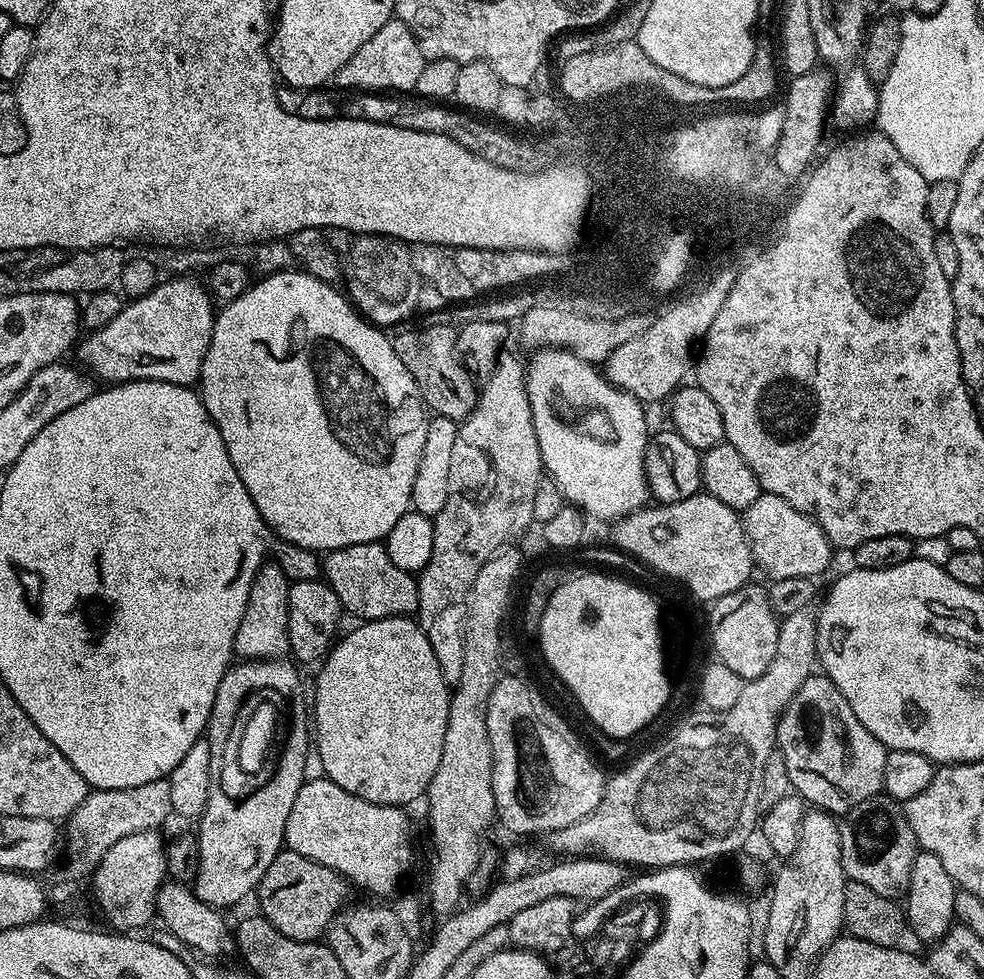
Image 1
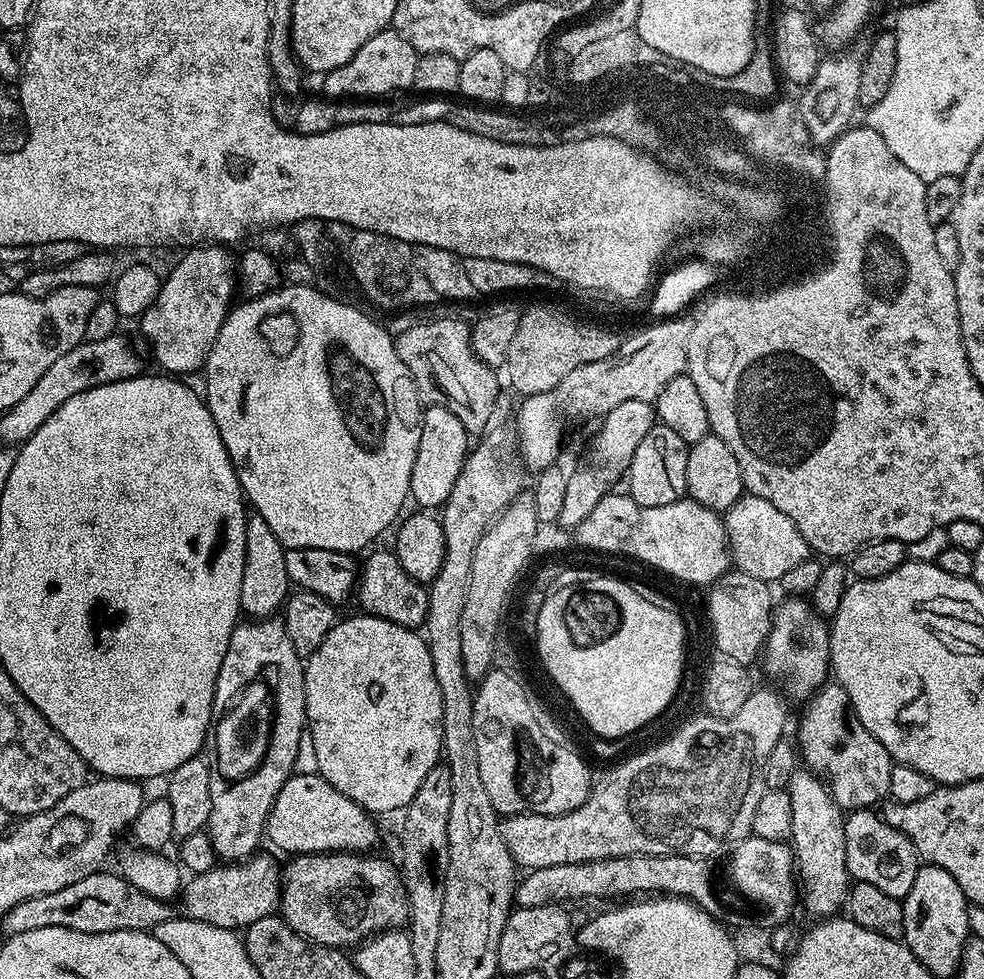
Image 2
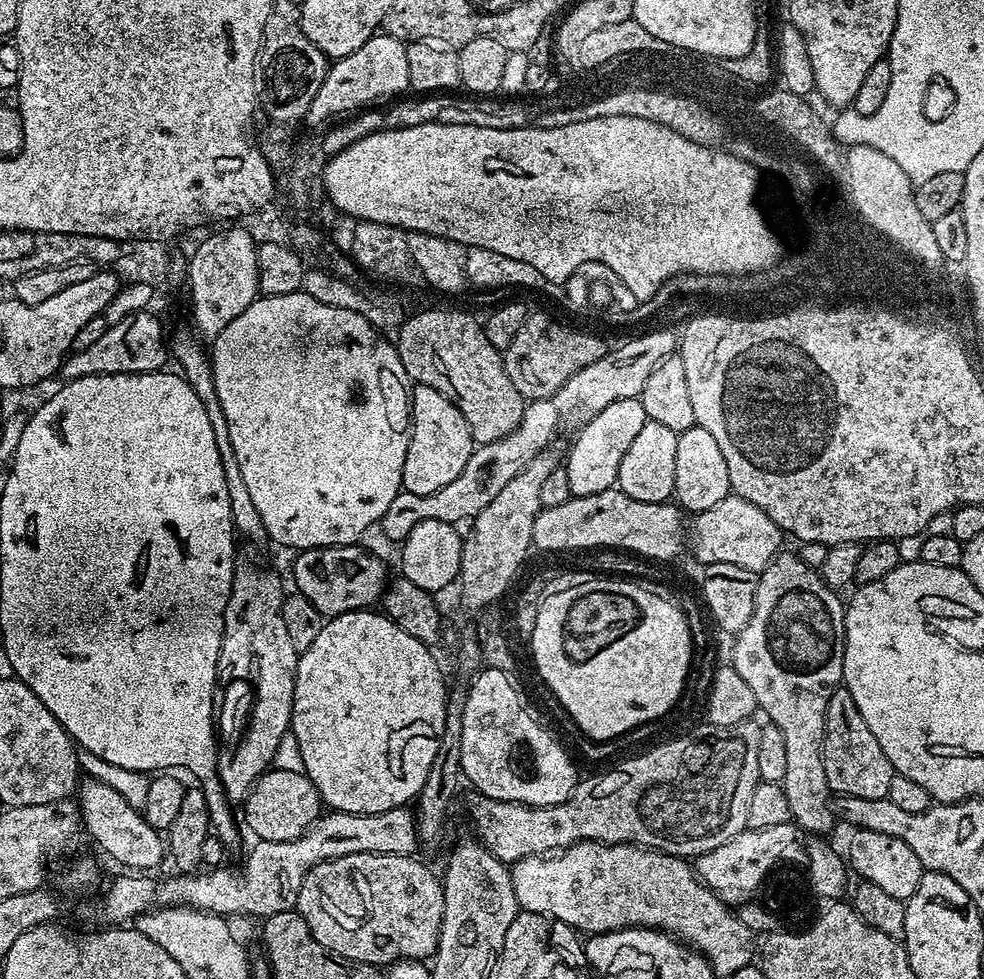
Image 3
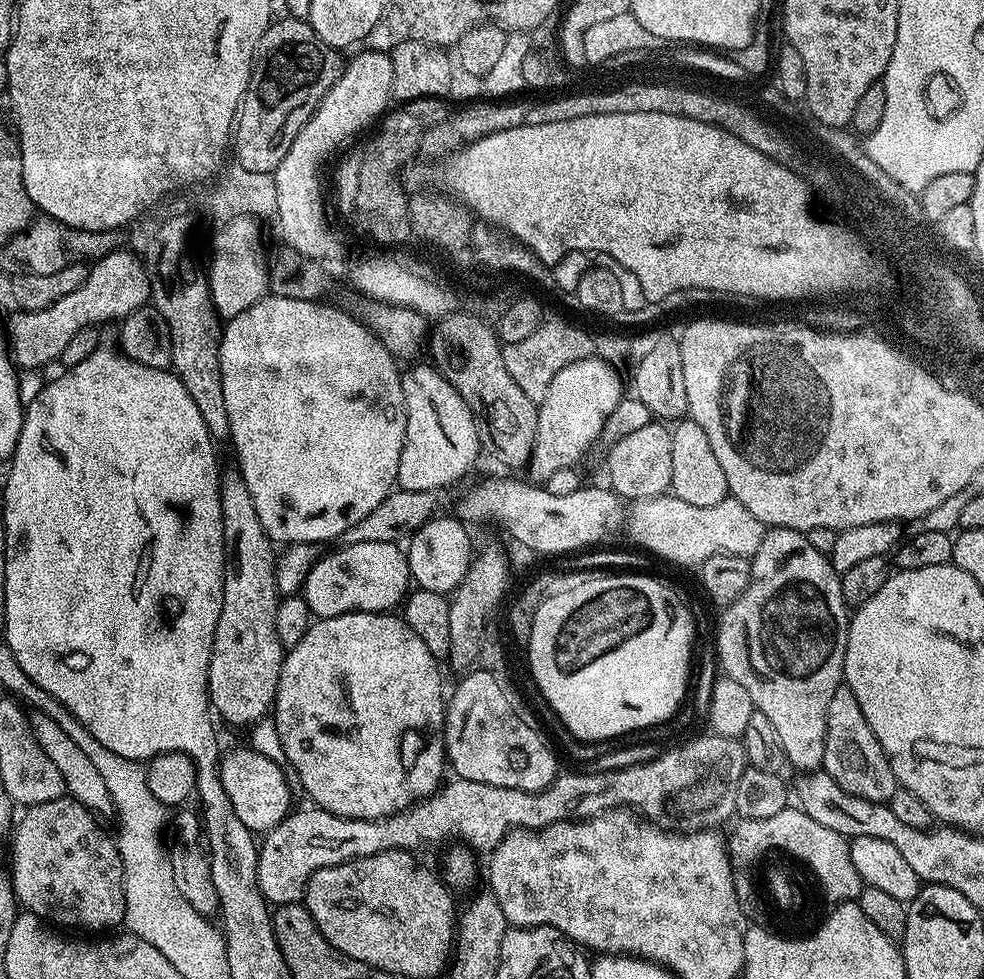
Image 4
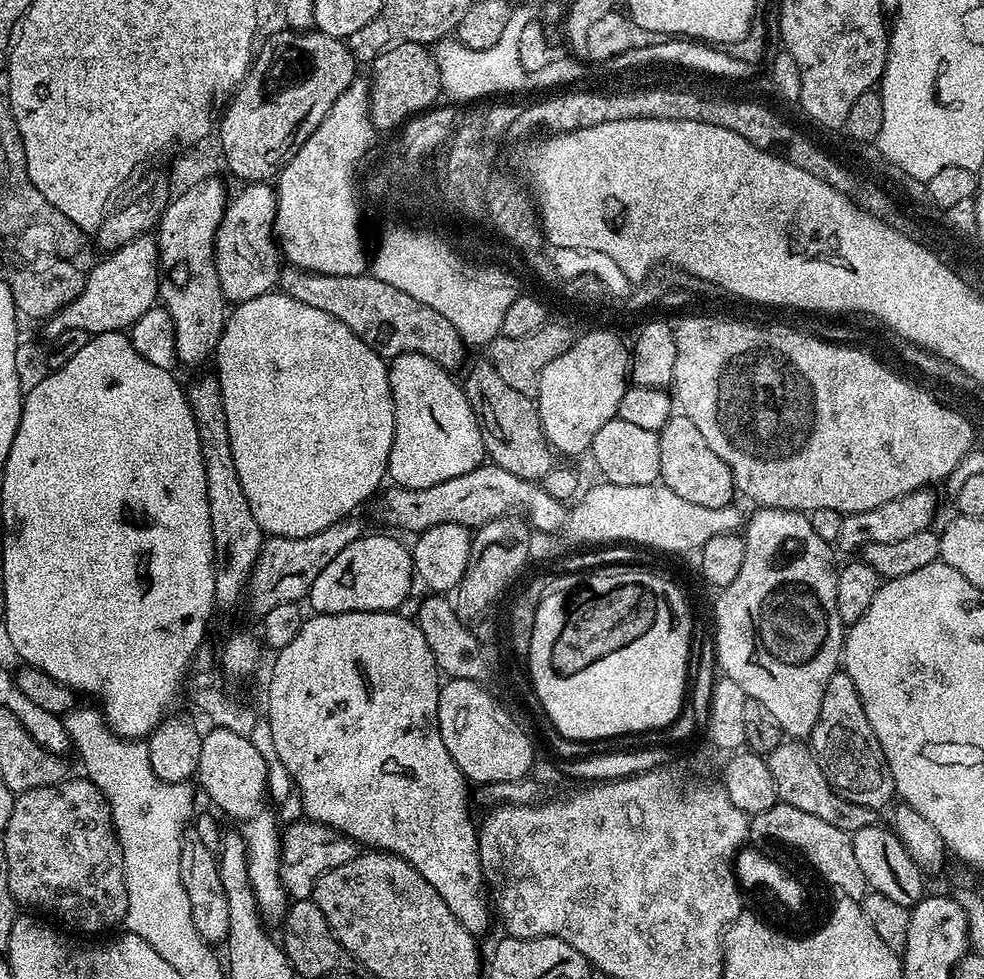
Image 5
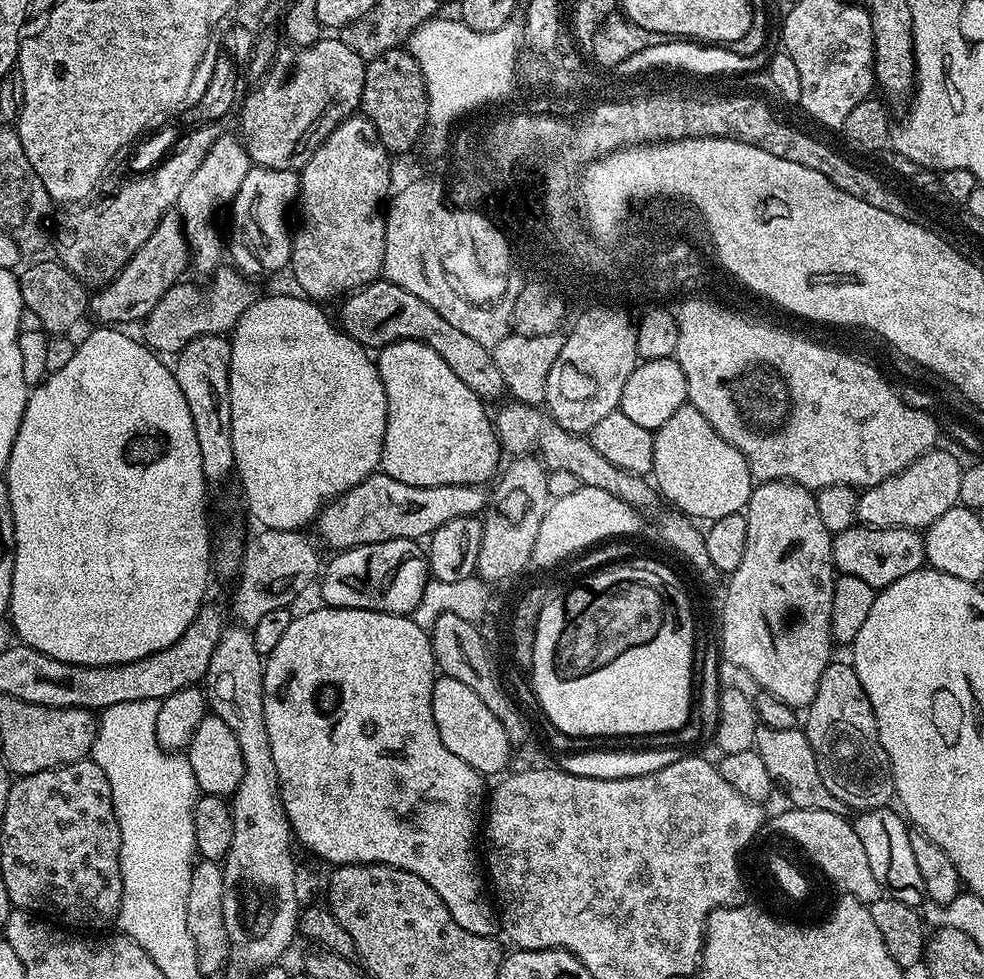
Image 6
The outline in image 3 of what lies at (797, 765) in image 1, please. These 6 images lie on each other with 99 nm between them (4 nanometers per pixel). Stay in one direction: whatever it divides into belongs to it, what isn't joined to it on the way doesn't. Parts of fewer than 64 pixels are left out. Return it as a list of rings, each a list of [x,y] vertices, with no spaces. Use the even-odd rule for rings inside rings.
[[[843,686],[832,693],[826,706],[824,719],[824,748],[822,750],[826,782],[833,793],[854,798],[885,798],[890,790],[890,778],[894,775],[878,738],[870,734],[870,726],[862,719],[850,690]]]

